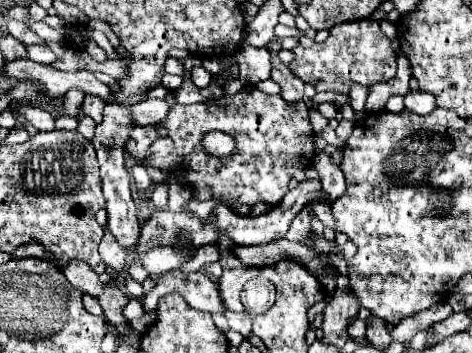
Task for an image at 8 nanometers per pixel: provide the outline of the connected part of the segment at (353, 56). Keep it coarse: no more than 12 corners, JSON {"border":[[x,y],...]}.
{"border":[[378,20],[298,44],[288,70],[316,92],[394,78],[398,40]]}

